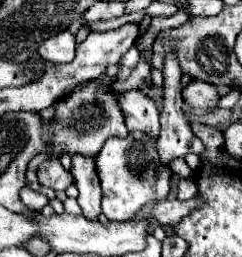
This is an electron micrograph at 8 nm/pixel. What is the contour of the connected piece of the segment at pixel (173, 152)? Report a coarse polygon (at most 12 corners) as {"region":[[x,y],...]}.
{"region":[[164,56],[158,152],[164,164],[206,146],[182,112],[182,70]]}

